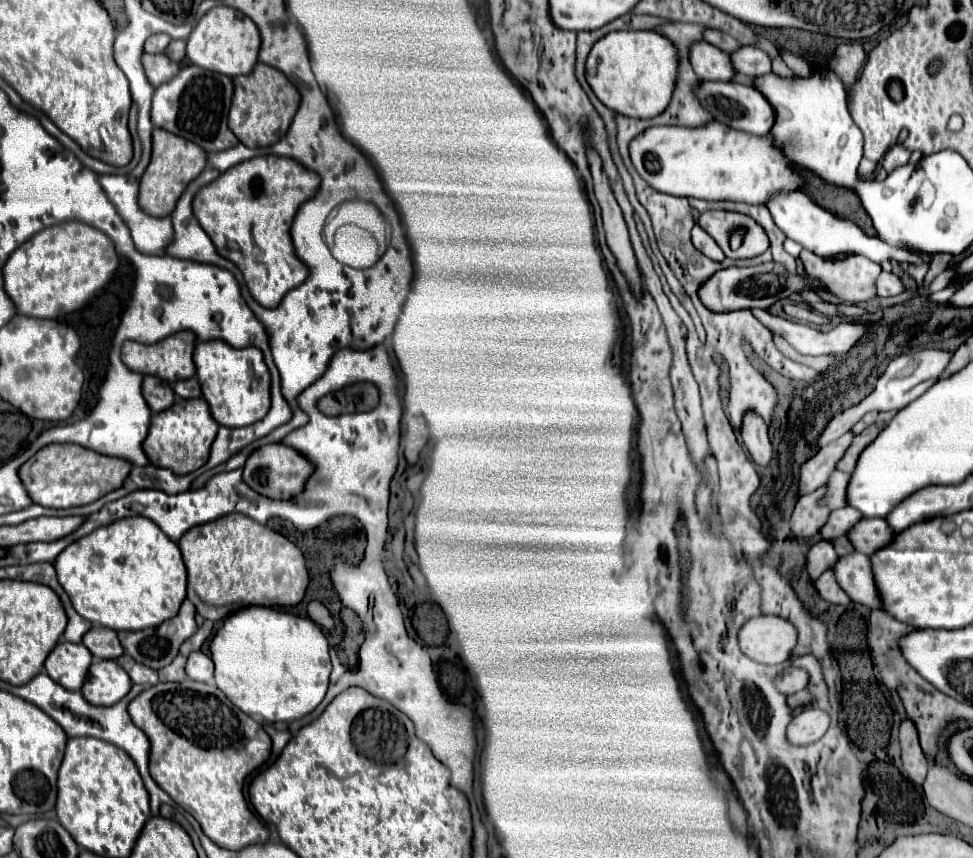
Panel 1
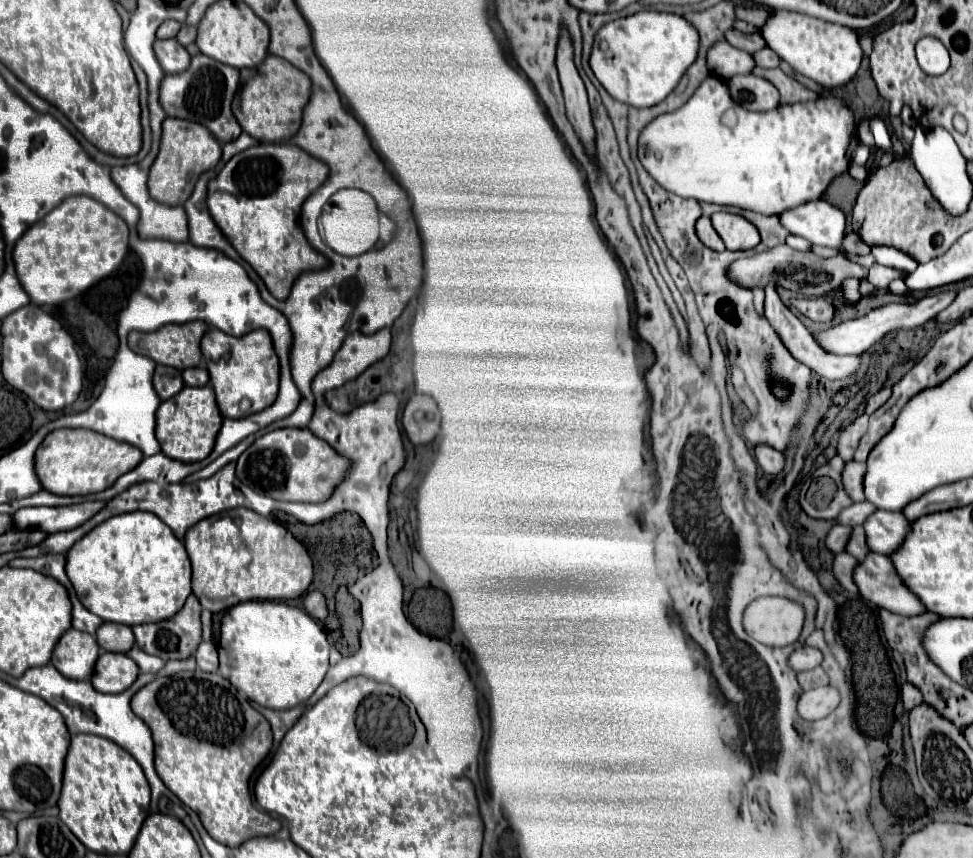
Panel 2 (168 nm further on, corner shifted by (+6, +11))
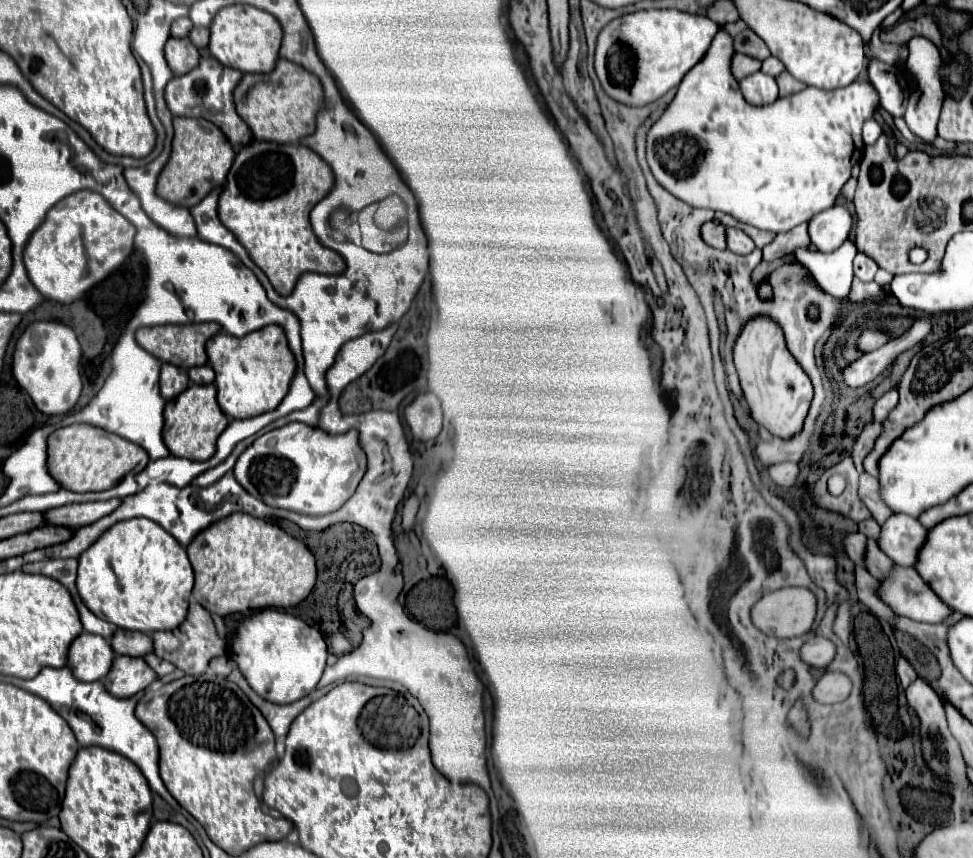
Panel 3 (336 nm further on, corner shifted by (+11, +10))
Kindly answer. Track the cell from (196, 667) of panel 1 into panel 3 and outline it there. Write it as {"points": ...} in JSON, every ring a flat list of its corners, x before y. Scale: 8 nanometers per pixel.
{"points":[[219,656,219,658,213,658,213,660,211,660,211,670,213,670,213,672,217,672,217,674,227,676,227,674,231,674,231,670,233,670,233,668,235,668,235,662,233,662,231,658]]}

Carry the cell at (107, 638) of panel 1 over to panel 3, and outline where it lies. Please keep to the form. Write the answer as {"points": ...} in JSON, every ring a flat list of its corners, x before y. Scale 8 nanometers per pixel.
{"points":[[117,630,111,638,111,646,115,654,125,654,125,656,147,656,153,652,151,636,131,630]]}

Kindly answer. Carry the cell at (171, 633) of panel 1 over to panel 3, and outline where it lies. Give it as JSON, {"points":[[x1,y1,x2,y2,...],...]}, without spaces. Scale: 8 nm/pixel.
{"points":[[191,602,189,606,189,616,187,620,175,628,175,630,169,630,169,632,155,632,153,634,153,652,167,660,167,662,173,662,179,670,183,670,185,674,203,674,207,672,209,668,209,662,215,658,215,656,223,656,227,652,227,644,225,640,217,634,217,628,215,628,215,622,213,622,213,616,209,610,205,610,203,606,199,606,199,602]]}

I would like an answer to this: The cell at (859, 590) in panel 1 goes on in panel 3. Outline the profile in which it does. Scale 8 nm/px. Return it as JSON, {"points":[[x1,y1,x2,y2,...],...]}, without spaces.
{"points":[[897,566,893,574,881,582,879,592,897,614,917,622,937,624,953,614,949,606,945,606,945,602,933,594,933,588,929,588,929,584,917,576,915,568]]}

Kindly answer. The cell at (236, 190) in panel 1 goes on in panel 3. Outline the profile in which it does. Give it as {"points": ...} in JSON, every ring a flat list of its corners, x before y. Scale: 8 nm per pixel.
{"points":[[251,142,241,148,235,156,231,172,227,176,225,190,219,198,219,218,221,222,237,236,237,240,249,250,253,262,267,274,273,288,287,296,293,292,297,280,305,272,319,274,341,274,345,270,345,260,331,248,319,244,313,234,309,212,313,206,323,200,333,188,333,172,321,156,303,144,277,144,277,142]]}

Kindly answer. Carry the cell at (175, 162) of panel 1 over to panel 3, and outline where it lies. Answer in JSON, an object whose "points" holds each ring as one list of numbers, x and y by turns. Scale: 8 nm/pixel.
{"points":[[175,118,175,138,173,138,173,152,159,176,159,188,157,194,165,198,171,204,185,204,185,208,193,208,201,202,213,188,223,186,225,178,229,174,229,168,233,164,235,152,227,140,227,136,211,122,199,120,199,118]]}

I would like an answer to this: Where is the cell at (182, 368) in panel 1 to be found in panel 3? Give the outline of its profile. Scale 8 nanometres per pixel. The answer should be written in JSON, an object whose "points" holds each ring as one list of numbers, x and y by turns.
{"points":[[183,324,183,326,153,326,139,328,137,342,141,348,181,368,207,364,205,342,221,332,219,324]]}

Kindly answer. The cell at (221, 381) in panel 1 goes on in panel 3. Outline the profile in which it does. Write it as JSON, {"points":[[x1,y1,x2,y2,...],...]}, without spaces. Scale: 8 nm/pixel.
{"points":[[277,324,265,326,243,338,235,338,231,334,215,334,207,342,207,356,215,370,219,406,231,418,251,418,275,410,289,392,297,366,285,332]]}

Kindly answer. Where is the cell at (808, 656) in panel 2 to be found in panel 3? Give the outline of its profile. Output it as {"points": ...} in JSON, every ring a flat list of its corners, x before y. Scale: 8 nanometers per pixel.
{"points":[[811,636,801,648,801,658,817,668,829,666,835,658,835,644,823,636]]}

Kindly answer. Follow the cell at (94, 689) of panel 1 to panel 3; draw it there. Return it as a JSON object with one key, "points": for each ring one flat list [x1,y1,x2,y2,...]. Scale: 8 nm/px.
{"points":[[117,656,103,684,117,698,131,698,137,692,151,686,155,680,157,680,157,674,153,672,153,668,147,666,143,658]]}

